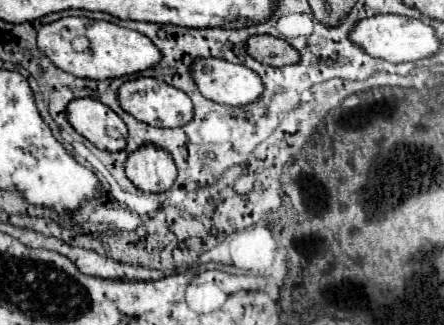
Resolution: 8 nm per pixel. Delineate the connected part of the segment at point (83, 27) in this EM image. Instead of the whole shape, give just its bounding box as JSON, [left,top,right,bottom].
[37,16,161,80]

